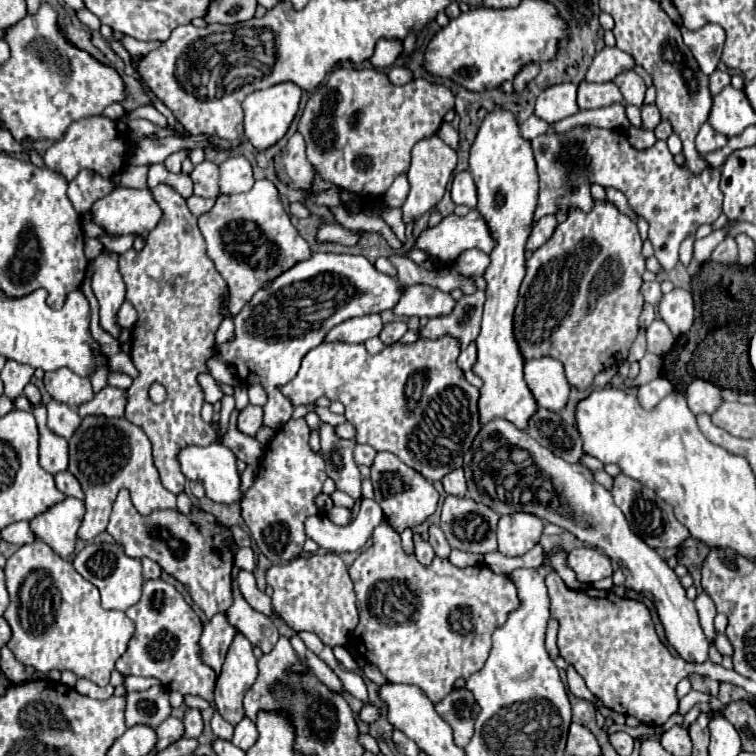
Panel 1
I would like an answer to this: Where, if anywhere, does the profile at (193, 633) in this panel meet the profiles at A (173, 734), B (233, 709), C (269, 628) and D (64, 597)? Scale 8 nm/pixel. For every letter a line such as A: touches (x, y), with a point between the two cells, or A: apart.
A: apart
B: touches (213, 689)
C: apart
D: touches (129, 639)

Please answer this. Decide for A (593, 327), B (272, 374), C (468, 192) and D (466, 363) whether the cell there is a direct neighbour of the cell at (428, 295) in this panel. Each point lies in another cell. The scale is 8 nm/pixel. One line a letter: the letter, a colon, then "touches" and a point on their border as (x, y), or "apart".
A: apart
B: touches (400, 298)
C: apart
D: apart

